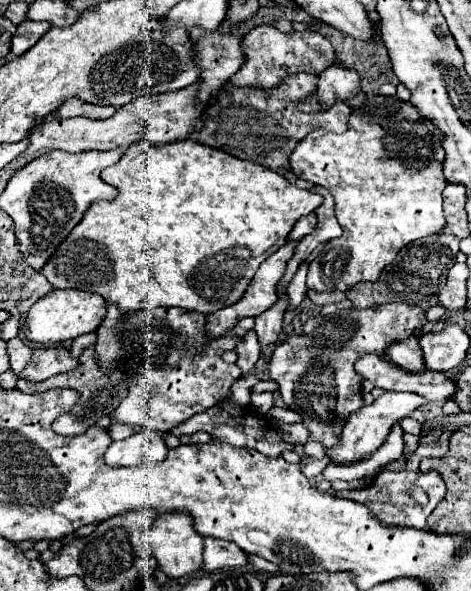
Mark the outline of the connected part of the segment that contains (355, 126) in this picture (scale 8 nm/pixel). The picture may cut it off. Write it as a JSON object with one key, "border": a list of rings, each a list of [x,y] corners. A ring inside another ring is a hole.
{"border":[[[373,97],[363,103],[359,111],[353,111],[349,117],[349,129],[343,135],[335,135],[323,129],[317,129],[297,145],[295,153],[289,157],[291,171],[315,185],[325,187],[335,199],[335,217],[343,227],[343,235],[325,243],[323,251],[309,263],[307,287],[313,291],[349,291],[359,281],[377,281],[383,267],[389,265],[395,255],[415,239],[439,233],[445,227],[443,217],[443,199],[441,191],[447,181],[443,177],[439,149],[433,149],[439,143],[439,133],[429,121],[421,121],[413,105],[397,97]]]}

